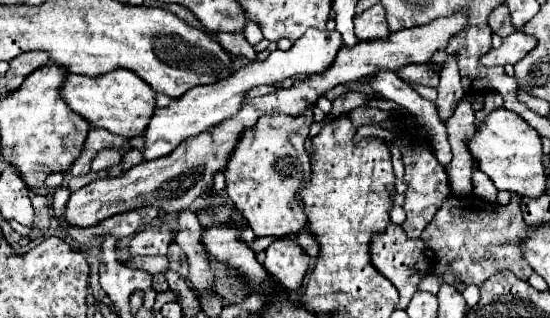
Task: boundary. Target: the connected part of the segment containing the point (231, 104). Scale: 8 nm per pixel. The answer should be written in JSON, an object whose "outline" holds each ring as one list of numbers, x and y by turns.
{"outline":[[308,29,288,51,272,51,268,59,264,61,250,61,242,69,234,71,226,79,220,79,212,85,200,85,184,93,184,97,172,99,168,107,158,107,144,129,142,137,146,139,142,157,144,161,152,161,158,157,164,157,172,153,184,139,200,135,204,129,210,129,214,125,220,125,220,121,232,117,232,113,240,111,240,105,246,101,246,95,250,89,258,85,272,85,280,83,288,77,292,79,306,79,310,75,324,73,336,59,338,51,342,49,342,37,334,29]]}

